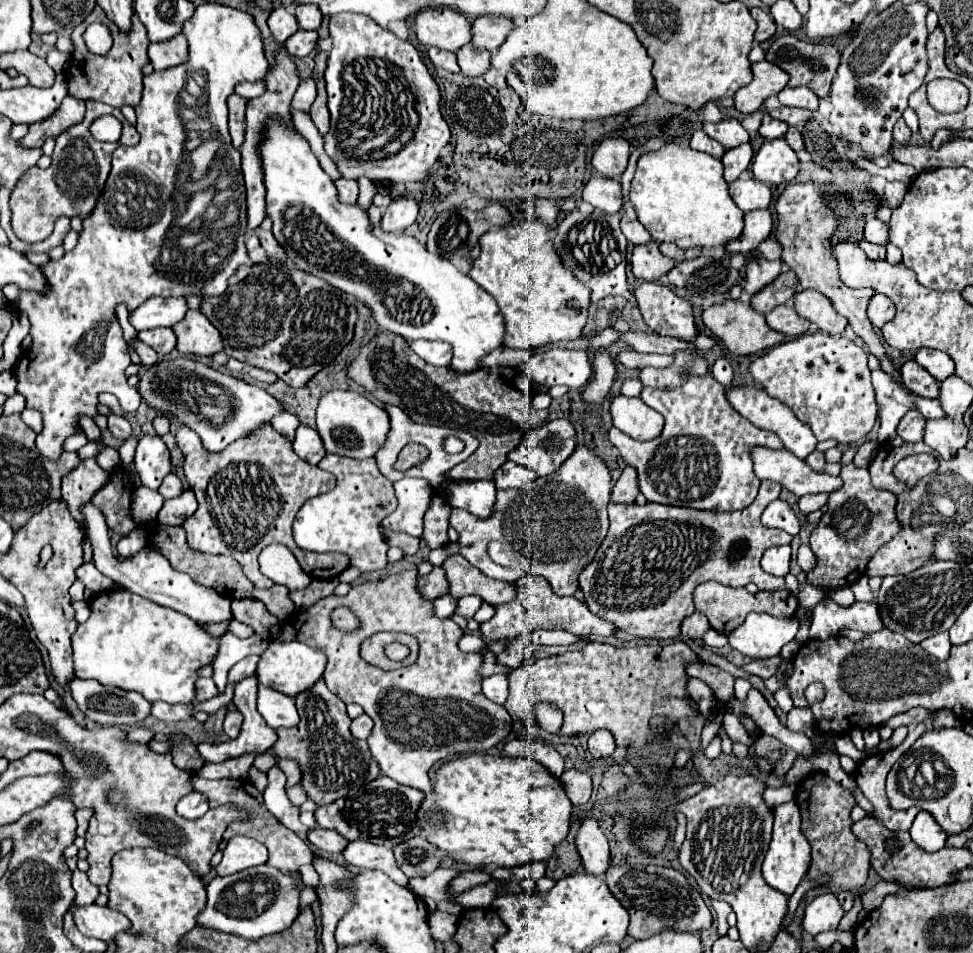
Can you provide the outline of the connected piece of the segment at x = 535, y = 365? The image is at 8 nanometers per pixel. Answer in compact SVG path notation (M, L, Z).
M551 349L547 353L530 355L518 368L531 380L546 387L582 387L592 371L586 351L568 349Z

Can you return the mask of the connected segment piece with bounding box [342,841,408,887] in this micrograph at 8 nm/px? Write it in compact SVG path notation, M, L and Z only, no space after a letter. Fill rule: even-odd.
M350 841L346 845L346 849L342 851L342 855L348 865L360 867L360 869L380 869L388 877L392 877L394 883L406 887L408 877L398 869L392 849L386 849L386 847L380 847L374 843L366 843L366 841Z

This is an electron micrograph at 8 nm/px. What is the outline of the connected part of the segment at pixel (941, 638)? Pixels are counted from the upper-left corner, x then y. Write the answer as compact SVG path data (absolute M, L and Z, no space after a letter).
M938 633L934 637L928 637L920 645L922 645L922 649L928 655L932 655L932 657L936 657L940 661L950 655L950 639L948 639L948 633Z

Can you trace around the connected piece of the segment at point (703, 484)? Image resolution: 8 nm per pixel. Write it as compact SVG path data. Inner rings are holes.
M712 375L694 377L682 387L670 391L644 387L642 399L664 417L662 435L652 441L636 441L618 429L610 429L608 437L612 445L622 453L624 461L638 471L640 493L646 495L648 501L692 507L692 509L712 509L712 511L736 511L748 507L754 501L760 481L752 471L752 459L748 455L748 449L755 446L782 447L782 443L775 433L754 427L746 417L734 411L734 407L726 399L724 387Z

